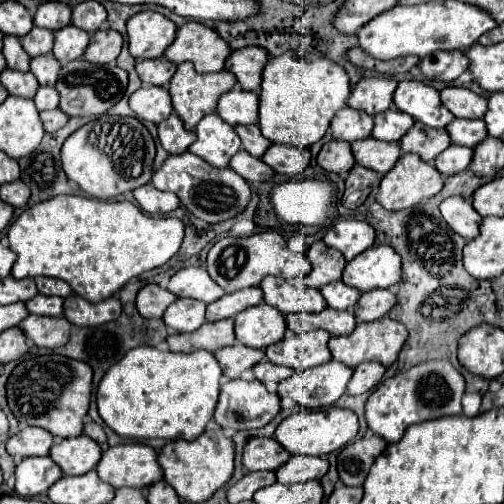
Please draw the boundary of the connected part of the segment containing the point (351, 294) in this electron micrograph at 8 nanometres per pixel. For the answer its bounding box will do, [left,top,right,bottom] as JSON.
[320,281,362,309]

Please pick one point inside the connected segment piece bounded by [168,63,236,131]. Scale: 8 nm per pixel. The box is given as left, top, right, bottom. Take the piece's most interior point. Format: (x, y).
(194, 95)

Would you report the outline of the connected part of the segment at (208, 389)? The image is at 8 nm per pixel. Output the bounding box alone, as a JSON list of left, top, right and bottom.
[96,347,222,439]

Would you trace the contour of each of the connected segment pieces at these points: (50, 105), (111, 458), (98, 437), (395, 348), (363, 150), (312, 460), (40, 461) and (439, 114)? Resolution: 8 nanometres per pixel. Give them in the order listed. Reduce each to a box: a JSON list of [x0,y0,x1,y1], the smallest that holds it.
[[34,87,60,111],[98,443,164,489],[84,421,106,443],[328,317,408,367],[352,137,402,175],[276,455,328,483],[16,457,62,497],[394,81,456,127]]

